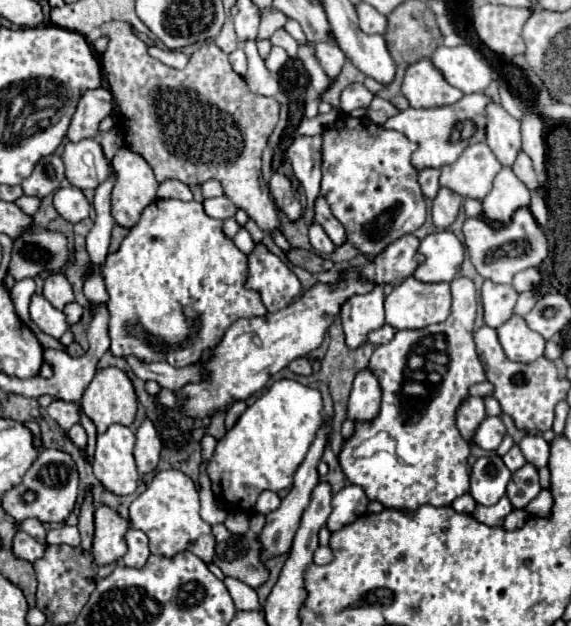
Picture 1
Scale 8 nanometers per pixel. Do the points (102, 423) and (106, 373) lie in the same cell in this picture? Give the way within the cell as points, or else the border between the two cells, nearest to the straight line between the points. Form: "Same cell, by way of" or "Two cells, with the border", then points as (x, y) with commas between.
Same cell, by way of (105, 398)

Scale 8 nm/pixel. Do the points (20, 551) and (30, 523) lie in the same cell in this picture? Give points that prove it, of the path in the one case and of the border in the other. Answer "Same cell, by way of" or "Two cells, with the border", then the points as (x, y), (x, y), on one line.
Two cells, with the border (20, 529), (23, 532), (29, 534), (29, 536), (36, 538), (39, 542), (46, 543)

